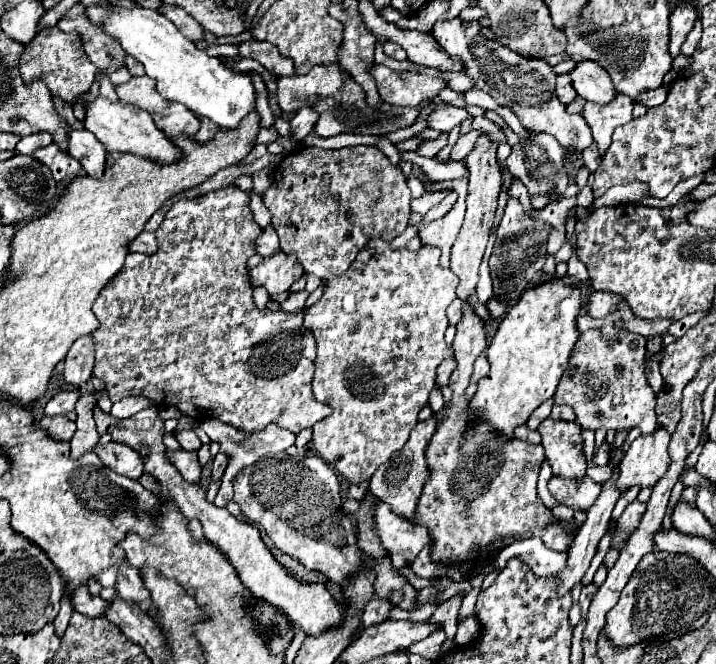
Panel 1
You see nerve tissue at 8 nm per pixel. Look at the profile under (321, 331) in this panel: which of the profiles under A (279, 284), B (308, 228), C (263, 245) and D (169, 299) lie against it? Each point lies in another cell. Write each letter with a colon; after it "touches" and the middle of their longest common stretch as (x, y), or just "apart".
A: apart
B: touches (357, 254)
C: apart
D: touches (314, 372)

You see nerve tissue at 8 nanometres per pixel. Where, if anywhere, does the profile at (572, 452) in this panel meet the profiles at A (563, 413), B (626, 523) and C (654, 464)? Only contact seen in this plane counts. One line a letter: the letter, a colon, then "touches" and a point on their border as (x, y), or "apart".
A: touches (562, 420)
B: apart
C: apart

